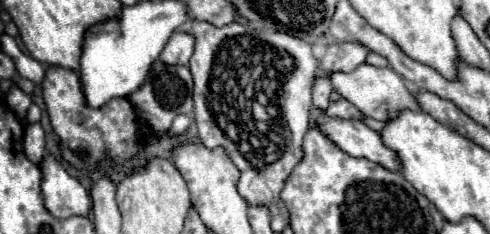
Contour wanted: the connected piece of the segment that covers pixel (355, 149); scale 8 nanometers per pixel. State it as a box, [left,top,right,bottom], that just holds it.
[316,112,402,172]

